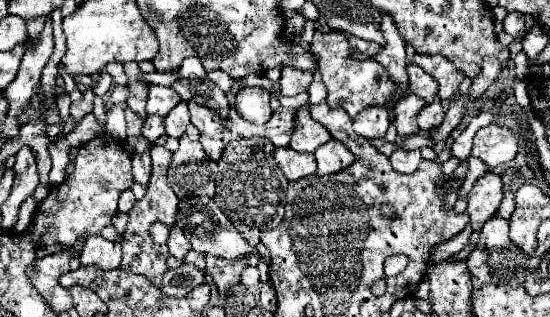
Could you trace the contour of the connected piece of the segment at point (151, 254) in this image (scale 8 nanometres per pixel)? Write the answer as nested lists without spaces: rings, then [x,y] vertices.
[[[152,146],[150,148],[152,154],[152,176],[148,182],[148,192],[142,200],[138,200],[132,210],[128,212],[128,226],[122,234],[122,270],[128,270],[132,274],[142,274],[146,276],[156,288],[162,286],[162,276],[166,274],[168,266],[166,266],[166,258],[168,258],[168,248],[166,246],[158,246],[152,242],[150,238],[150,228],[154,222],[162,222],[166,226],[174,226],[174,218],[176,218],[176,210],[178,210],[178,196],[172,192],[168,180],[166,180],[166,170],[170,164],[170,156],[172,152],[166,150],[164,146]]]

